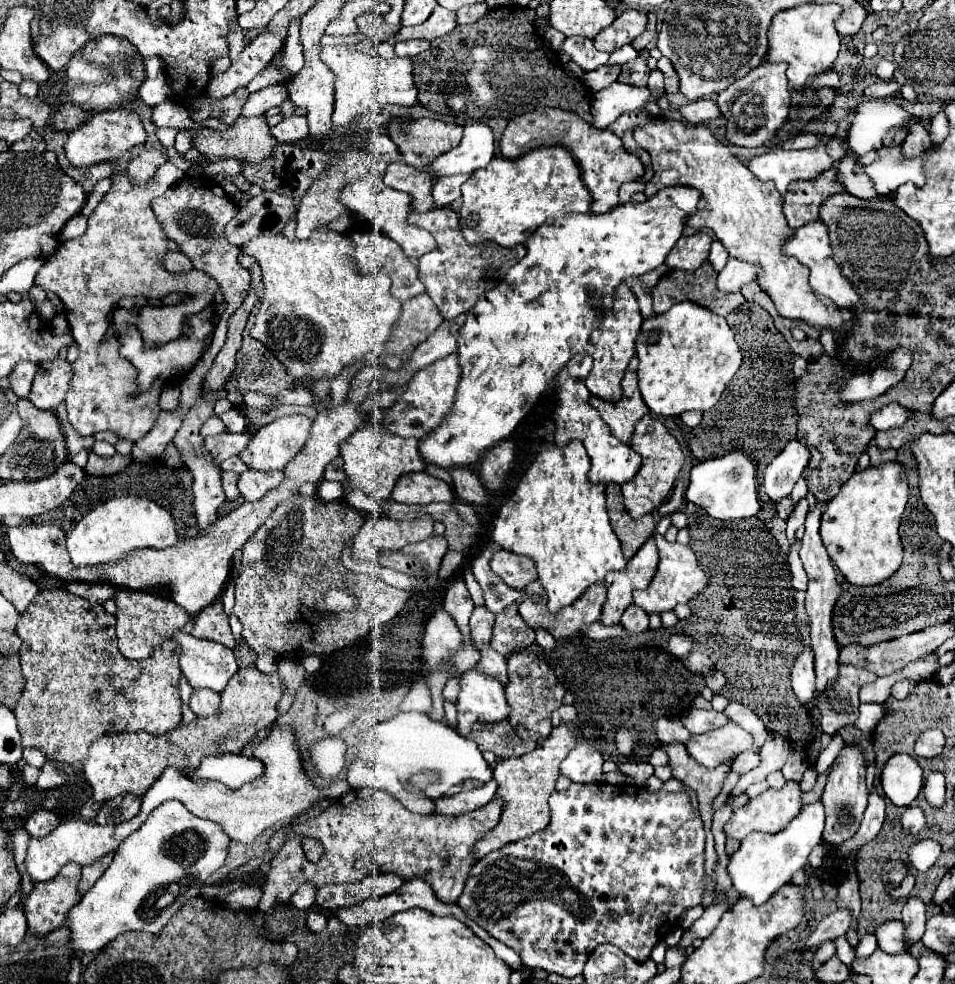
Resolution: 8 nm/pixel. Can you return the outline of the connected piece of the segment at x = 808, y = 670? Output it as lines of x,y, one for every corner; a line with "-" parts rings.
806,648
794,662
792,668
792,690
802,704
808,704
814,694
814,656
812,650

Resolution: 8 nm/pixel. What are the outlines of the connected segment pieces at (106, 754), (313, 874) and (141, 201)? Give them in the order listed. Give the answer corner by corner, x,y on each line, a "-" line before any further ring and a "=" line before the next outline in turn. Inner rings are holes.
256,666
240,668
222,692
220,712
216,716
198,716
194,722
180,724
178,728
162,736
152,736
148,732
118,732
116,736
100,736
100,740
92,742
88,758
84,760
84,774
92,786
94,798
98,802
104,802
126,792
142,796
168,766
190,770
196,768
208,754
238,754
252,736
256,736
268,724
276,722
276,706
284,690
286,688
278,672
262,674
=
350,790
316,818
292,826
286,842
272,858
260,910
268,912
272,910
274,902
288,902
298,886
306,880
314,882
318,888
326,884
358,882
370,874
370,858
376,872
392,872
402,880
420,876
432,884
438,900
456,904
476,860
474,844
500,822
500,812
500,798
496,796
486,806
460,816
418,816
416,812
408,812
398,800
382,790
-
304,838
314,838
322,844
324,854
318,862
306,860
302,848
=
172,162
162,164
148,184
134,184
126,170
114,170
110,176
112,188
88,216
88,228
84,236
60,244
58,252
52,254
36,274
36,286
58,294
64,302
70,332
80,350
76,362
72,364
74,378
66,392
66,410
70,424
82,436
112,430
124,440
138,442
150,432
160,414
156,400
160,396
160,384
154,384
146,398
140,398
142,394
136,398
132,396
136,390
136,370
126,358
120,356
118,340
114,336
106,336
110,326
106,316
112,313
113,328
120,334
126,332
130,324
134,324
142,332
146,344
166,344
182,334
182,326
188,316
198,314
214,300
218,284
208,274
198,270
186,274
170,274
164,272
162,266
162,258
168,252
168,238
162,232
150,202
152,198
166,192
182,176
184,172
178,170
-
170,292
186,292
190,296
178,306
144,308
137,314
124,311
116,304
120,298
144,296
152,300
164,298
-
152,310
158,318
150,316

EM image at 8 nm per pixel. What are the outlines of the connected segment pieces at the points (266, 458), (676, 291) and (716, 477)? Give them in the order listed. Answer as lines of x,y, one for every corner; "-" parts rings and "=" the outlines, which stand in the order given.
282,416
252,434
250,444
240,452
242,462
254,470
282,470
310,436
308,416
=
706,260
696,272
684,272
684,270
668,270
660,280
658,284
650,290
652,294
652,300
654,300
654,312
656,314
662,314
666,312
670,306
674,306
676,302
682,302
682,300
692,300
692,302
698,302
706,308
710,308
714,314
718,316
728,316
732,314
734,310
738,310
742,304
744,304
744,296
742,294
724,294
716,288
716,276
718,272
714,270
714,266
=
732,450
720,458
698,462
690,472
690,486
686,498
696,506
704,508
712,518
738,520
756,516
762,506
758,500
758,480
754,460
738,450

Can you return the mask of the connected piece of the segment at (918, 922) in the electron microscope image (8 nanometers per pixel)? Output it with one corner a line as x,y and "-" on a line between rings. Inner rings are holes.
908,898
902,908
902,922
906,926
906,940
910,944
918,942
924,934
924,922
926,922
926,904
920,898

